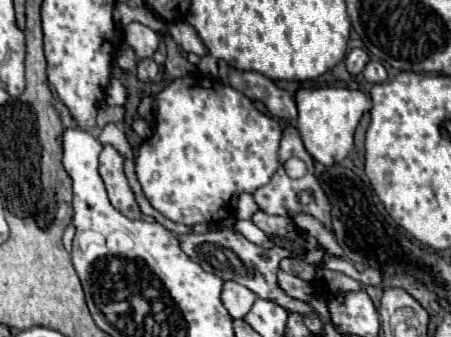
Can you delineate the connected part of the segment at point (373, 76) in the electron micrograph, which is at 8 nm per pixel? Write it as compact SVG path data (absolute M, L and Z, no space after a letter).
M370 60L368 64L366 64L366 68L364 68L364 78L368 80L368 82L372 82L372 84L378 84L378 82L384 82L386 80L386 68L380 64L380 62L374 62L374 60Z

